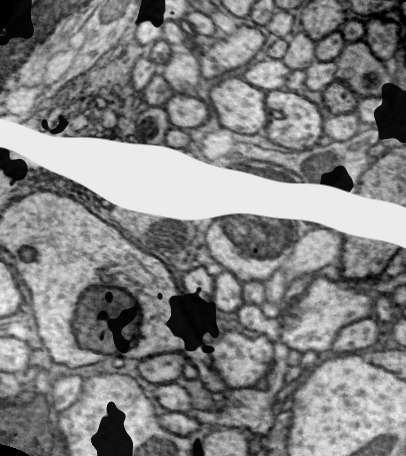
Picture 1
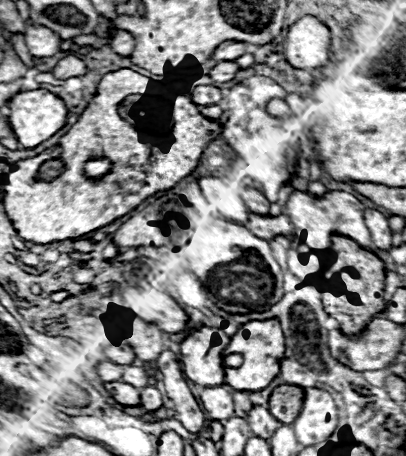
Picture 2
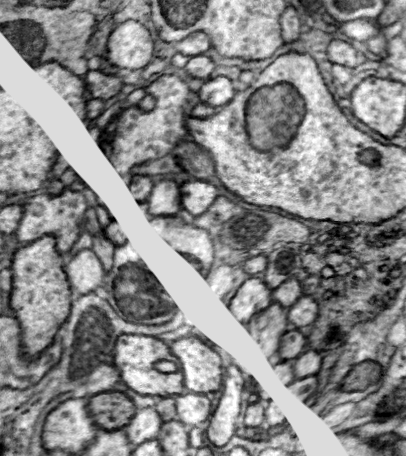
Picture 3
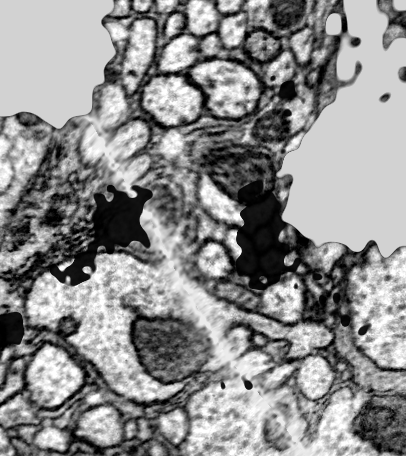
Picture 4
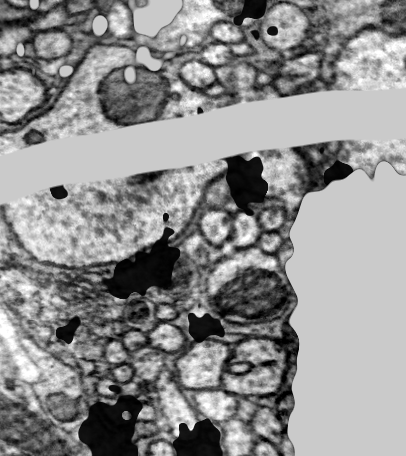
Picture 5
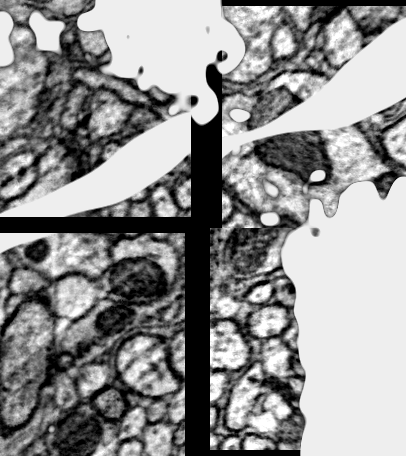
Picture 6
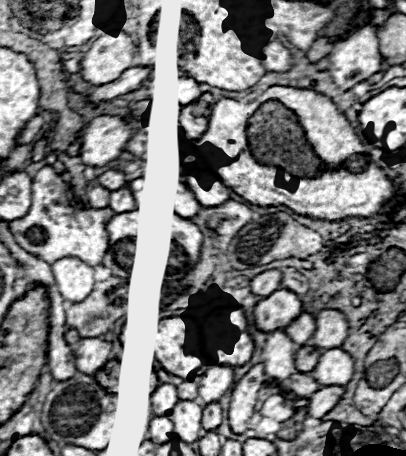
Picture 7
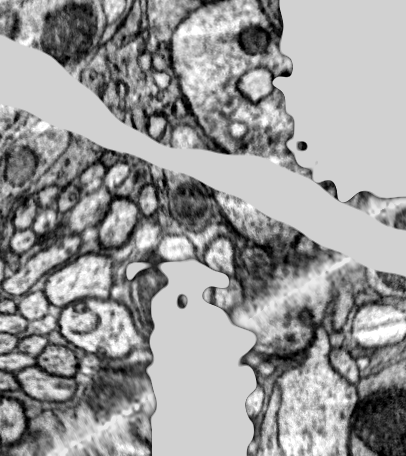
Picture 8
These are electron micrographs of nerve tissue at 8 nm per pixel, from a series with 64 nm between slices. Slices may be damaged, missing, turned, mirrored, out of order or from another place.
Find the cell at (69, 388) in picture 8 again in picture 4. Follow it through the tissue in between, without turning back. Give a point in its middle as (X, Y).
(301, 41)

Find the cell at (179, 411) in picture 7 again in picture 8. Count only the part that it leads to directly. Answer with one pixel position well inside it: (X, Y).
(12, 323)

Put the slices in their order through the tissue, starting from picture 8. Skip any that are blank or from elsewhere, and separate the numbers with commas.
8, 2, 3, 5, 1, 4, 6, 7

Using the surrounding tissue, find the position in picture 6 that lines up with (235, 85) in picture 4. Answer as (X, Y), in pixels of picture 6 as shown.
(136, 370)

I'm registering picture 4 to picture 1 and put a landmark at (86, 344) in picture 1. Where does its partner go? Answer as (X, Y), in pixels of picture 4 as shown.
(165, 380)

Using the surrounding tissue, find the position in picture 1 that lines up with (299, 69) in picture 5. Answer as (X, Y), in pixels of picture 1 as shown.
(257, 418)

